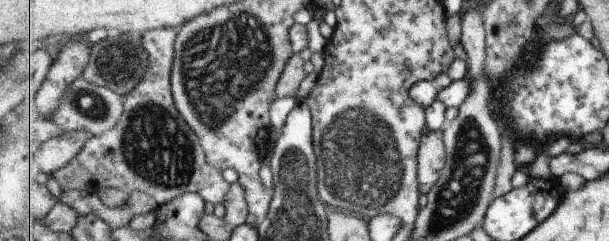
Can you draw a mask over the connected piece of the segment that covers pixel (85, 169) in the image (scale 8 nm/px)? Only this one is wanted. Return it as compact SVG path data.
M161 28L142 35L143 46L149 54L149 70L145 78L124 98L123 116L115 129L87 140L79 156L52 175L48 181L56 188L67 191L75 188L75 182L79 186L85 186L85 182L91 184L89 178L93 172L93 180L99 188L119 188L129 195L147 192L157 200L158 205L167 205L183 194L199 194L213 206L227 202L232 184L223 178L220 169L207 161L202 140L175 106L171 68L175 61L177 34L179 28Z

